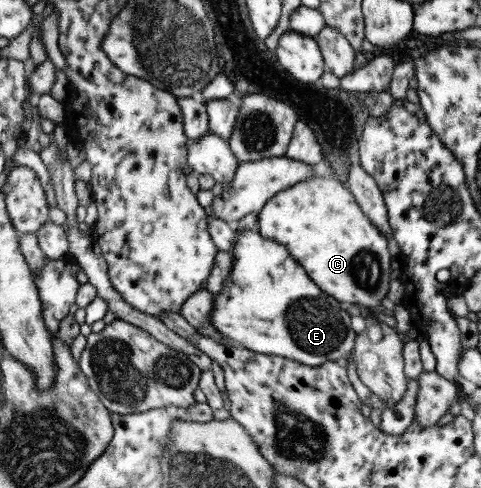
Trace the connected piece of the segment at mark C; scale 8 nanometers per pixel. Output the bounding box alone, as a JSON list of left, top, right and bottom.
[256,176,395,307]

